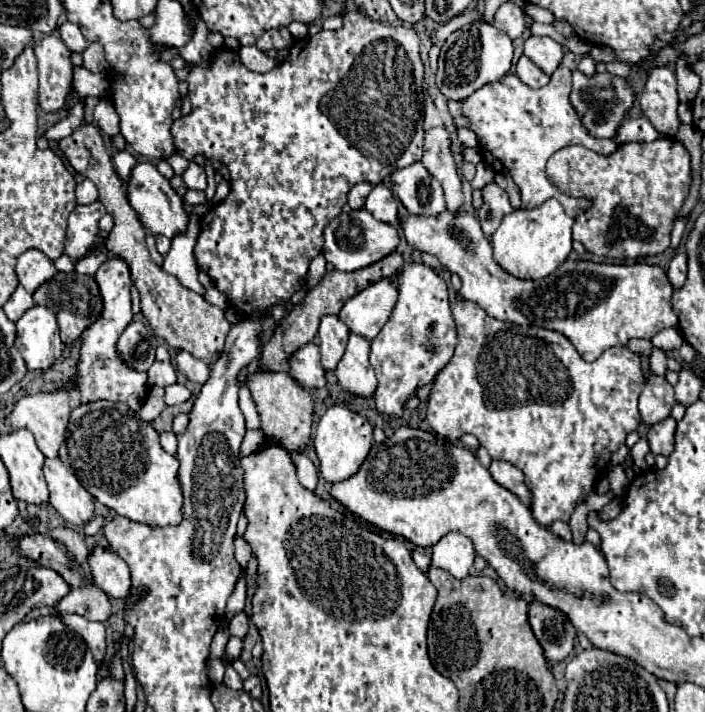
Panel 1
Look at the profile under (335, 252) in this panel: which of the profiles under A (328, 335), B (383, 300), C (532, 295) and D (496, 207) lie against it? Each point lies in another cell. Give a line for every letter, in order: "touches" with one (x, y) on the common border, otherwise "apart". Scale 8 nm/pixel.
A: apart
B: apart
C: touches (401, 234)
D: apart

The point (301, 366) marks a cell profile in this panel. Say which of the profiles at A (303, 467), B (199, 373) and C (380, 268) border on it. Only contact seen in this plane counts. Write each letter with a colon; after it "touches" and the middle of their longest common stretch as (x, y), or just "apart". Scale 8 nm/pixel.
A: apart
B: apart
C: touches (294, 352)

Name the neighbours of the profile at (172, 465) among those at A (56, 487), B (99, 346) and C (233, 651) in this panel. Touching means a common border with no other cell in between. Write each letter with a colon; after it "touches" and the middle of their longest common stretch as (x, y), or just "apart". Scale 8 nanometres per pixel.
A: touches (76, 478)
B: touches (109, 400)
C: apart

